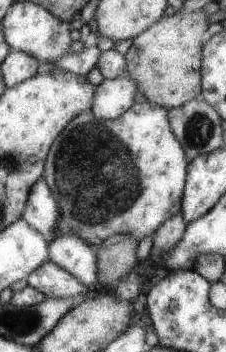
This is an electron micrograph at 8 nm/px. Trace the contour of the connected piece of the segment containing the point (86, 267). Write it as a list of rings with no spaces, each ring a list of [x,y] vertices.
[[[60,233],[60,238],[48,245],[48,260],[70,272],[84,286],[95,287],[98,248],[76,234]]]

